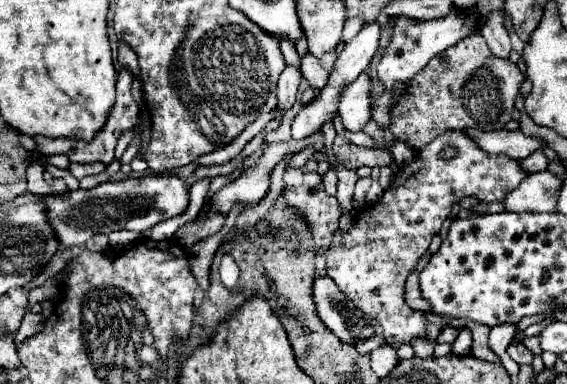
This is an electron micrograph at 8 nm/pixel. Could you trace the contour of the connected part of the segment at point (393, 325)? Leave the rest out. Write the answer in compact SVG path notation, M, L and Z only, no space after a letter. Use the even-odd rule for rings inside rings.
M464 129L442 133L428 147L420 149L412 163L396 171L392 185L382 197L356 215L352 229L338 229L334 233L326 251L328 277L336 281L340 291L362 313L378 319L388 345L400 347L402 343L412 343L416 337L424 339L428 321L422 311L410 309L404 299L408 273L416 269L420 257L428 251L432 237L440 233L454 203L464 197L476 197L486 205L502 201L526 175L528 171L520 161L502 153L484 153ZM448 145L458 147L458 155L450 161L442 159L442 149Z

